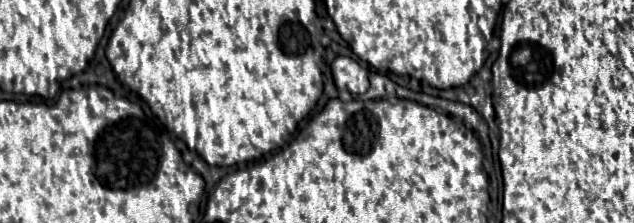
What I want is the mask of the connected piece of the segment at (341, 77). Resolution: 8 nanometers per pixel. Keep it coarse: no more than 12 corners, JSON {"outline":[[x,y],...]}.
{"outline":[[336,56],[332,76],[340,90],[360,96],[368,70],[348,56]]}

